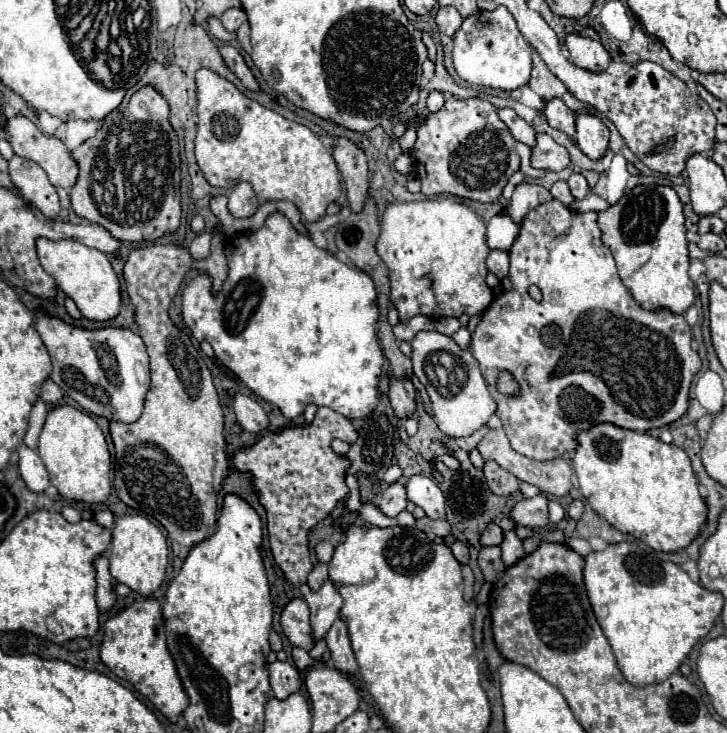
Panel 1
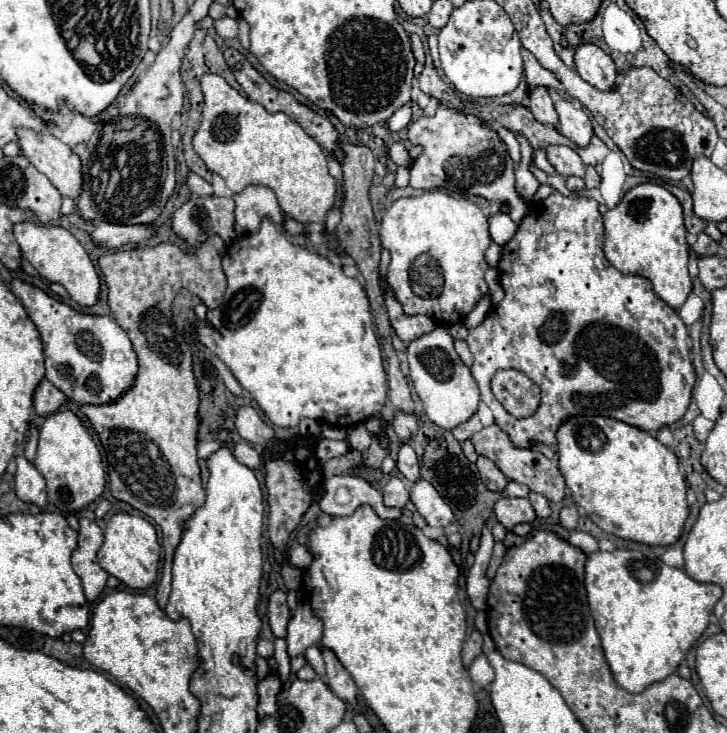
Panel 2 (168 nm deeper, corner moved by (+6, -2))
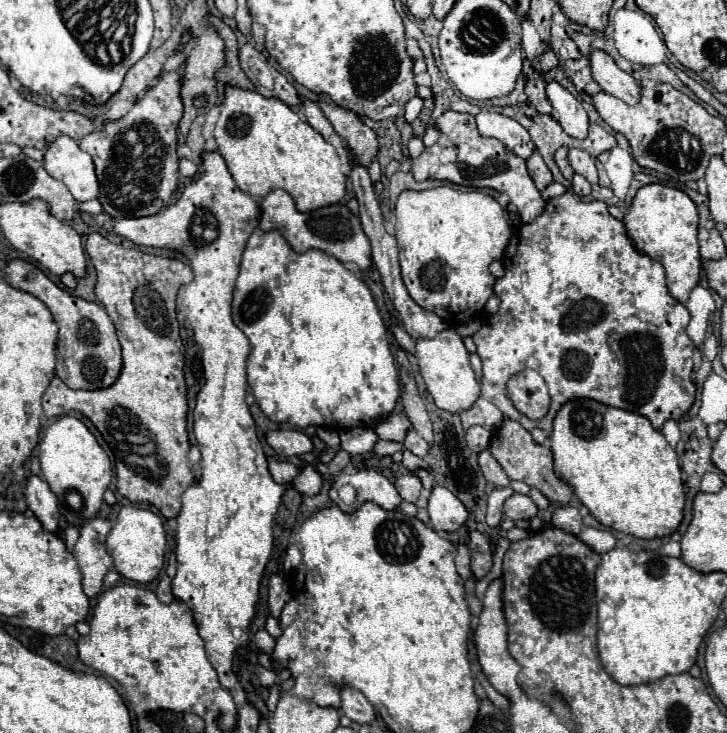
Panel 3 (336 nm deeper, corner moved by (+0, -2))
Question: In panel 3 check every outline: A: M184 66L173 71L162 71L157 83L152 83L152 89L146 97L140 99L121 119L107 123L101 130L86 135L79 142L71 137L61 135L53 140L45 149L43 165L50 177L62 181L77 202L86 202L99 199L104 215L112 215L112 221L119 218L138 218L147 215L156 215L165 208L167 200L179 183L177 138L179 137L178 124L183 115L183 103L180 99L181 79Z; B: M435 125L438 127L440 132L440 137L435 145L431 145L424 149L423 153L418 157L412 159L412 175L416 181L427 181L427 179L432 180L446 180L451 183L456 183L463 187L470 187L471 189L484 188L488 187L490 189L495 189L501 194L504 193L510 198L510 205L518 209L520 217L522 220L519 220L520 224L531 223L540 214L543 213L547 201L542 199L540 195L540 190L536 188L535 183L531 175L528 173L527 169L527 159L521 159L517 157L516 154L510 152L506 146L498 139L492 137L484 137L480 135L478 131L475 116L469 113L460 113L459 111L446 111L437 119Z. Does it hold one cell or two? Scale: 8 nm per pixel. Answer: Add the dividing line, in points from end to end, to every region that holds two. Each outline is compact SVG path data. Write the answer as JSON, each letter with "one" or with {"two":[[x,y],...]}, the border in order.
{"A":{"two":[[79,142],[78,145],[91,156],[98,181],[97,198]]},"B":"one"}

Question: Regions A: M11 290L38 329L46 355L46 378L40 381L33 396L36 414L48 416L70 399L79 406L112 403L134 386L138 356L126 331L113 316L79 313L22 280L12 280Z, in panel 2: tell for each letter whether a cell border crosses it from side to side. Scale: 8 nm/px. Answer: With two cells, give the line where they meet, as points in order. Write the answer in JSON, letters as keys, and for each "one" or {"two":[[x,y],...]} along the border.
{"A":{"two":[[44,378],[47,378],[67,399]]}}

